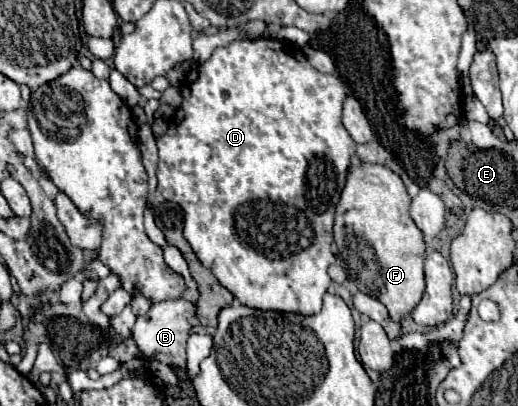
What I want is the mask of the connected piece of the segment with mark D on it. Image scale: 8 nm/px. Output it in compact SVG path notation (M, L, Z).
M236 39L226 47L218 47L212 57L186 73L180 85L182 105L174 111L168 121L168 131L158 143L158 191L166 201L178 203L184 211L184 237L190 243L202 265L216 275L216 279L242 303L248 307L258 307L262 311L298 311L302 315L312 315L322 309L322 297L328 291L330 277L328 267L336 261L332 253L332 223L334 207L338 195L346 183L346 171L356 153L356 143L342 125L342 99L346 95L344 83L338 75L326 75L314 69L300 47L278 39Z

